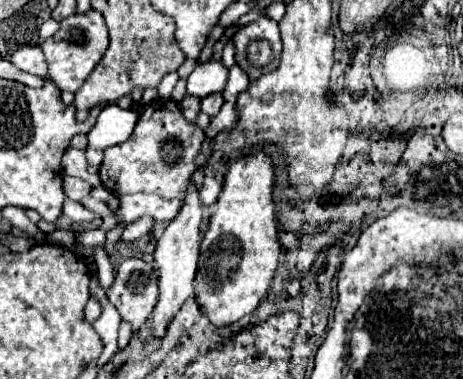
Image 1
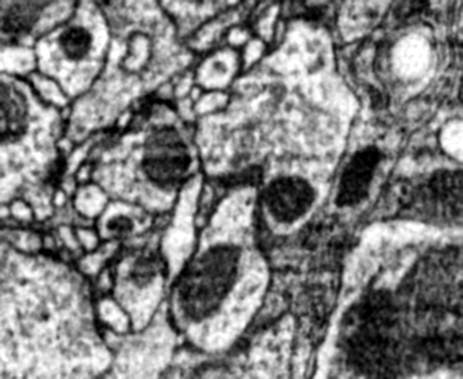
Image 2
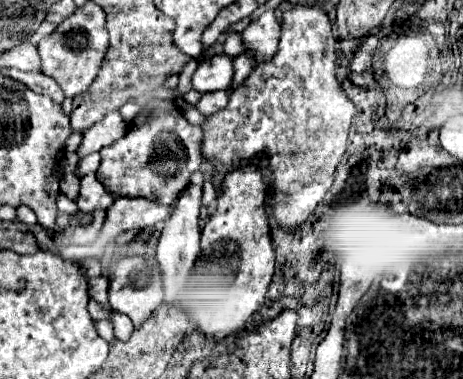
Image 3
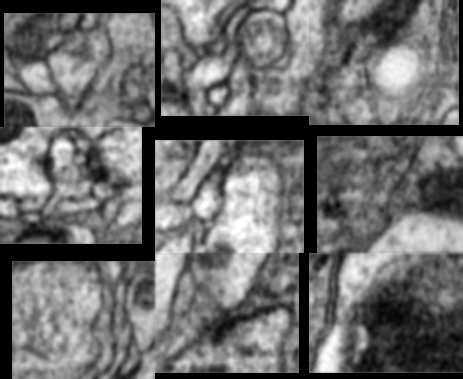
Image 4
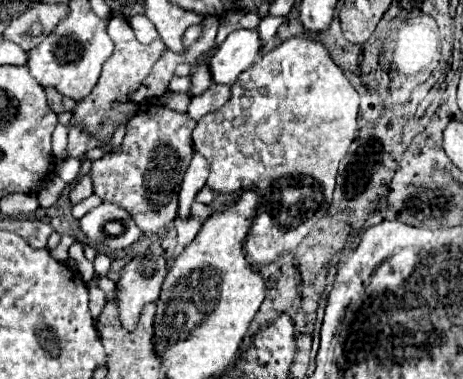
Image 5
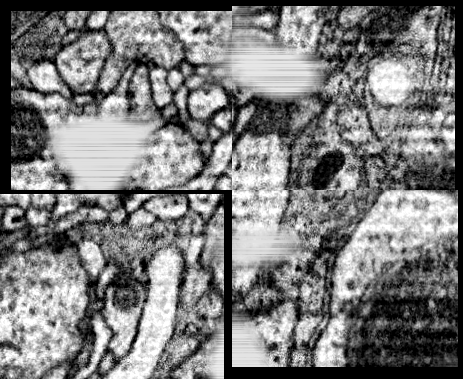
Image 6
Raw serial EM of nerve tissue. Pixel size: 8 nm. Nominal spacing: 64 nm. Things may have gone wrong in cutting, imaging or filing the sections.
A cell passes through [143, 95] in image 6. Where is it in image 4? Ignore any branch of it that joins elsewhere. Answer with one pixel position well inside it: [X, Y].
[142, 113]

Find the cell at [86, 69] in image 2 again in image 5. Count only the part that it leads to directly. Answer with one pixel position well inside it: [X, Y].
[72, 59]

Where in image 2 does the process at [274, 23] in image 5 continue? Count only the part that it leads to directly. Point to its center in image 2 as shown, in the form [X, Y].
[254, 51]

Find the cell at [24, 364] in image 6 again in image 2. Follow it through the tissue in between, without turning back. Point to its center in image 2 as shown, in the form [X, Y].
[23, 339]

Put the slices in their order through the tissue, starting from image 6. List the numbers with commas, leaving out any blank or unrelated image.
6, 4, 1, 3, 2, 5

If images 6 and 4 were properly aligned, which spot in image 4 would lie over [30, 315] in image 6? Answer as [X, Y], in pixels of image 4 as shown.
[50, 318]

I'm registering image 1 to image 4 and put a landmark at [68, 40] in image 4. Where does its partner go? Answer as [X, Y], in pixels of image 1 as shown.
[65, 28]

